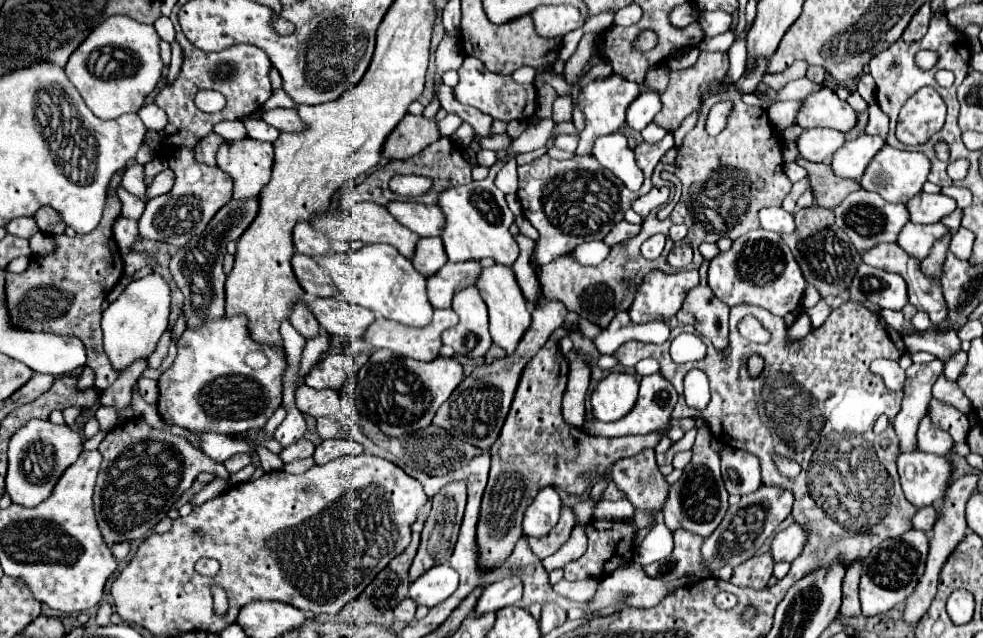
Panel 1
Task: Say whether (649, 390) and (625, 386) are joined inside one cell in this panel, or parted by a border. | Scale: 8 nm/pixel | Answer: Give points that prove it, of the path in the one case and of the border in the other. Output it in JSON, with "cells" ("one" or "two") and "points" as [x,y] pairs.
{"cells":"two","points":[[595,420],[609,423],[627,416],[636,404],[639,395],[639,378]]}

